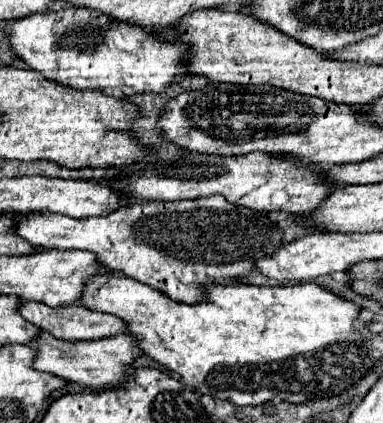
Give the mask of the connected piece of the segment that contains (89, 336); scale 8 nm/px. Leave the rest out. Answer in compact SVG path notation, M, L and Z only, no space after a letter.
M26 301L26 303L22 303L20 313L30 323L38 325L40 329L46 329L48 333L52 333L54 337L60 337L64 341L96 341L96 339L114 337L118 333L128 333L128 325L120 317L90 311L88 307L82 307L82 303L74 303L74 305L66 305L66 307L48 307L46 303Z

